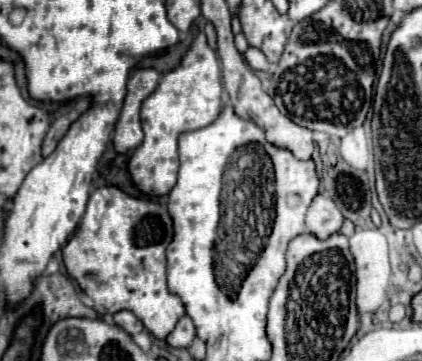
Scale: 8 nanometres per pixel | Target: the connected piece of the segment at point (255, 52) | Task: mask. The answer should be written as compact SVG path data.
M250 46L250 48L244 52L244 58L248 60L248 64L250 64L254 70L268 70L268 60L266 60L266 56L264 56L258 48L254 48L254 46Z

